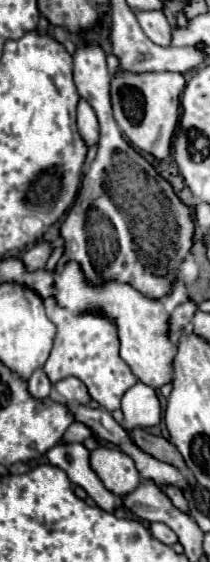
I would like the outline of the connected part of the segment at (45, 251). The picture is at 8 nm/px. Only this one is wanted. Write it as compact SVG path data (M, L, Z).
M39 243L35 247L31 247L29 251L21 253L19 259L23 261L23 265L27 265L27 269L41 269L47 259L51 255L51 245L49 243Z

